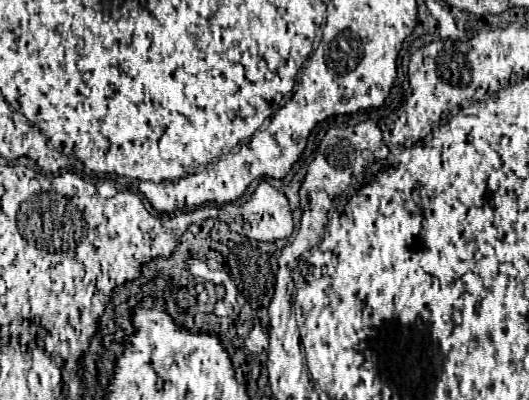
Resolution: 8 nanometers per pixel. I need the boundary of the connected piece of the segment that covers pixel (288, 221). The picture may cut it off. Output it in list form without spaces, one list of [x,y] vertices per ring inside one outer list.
[[[263,180],[251,200],[239,208],[233,226],[237,234],[259,242],[289,238],[293,232],[293,218],[285,194]]]

